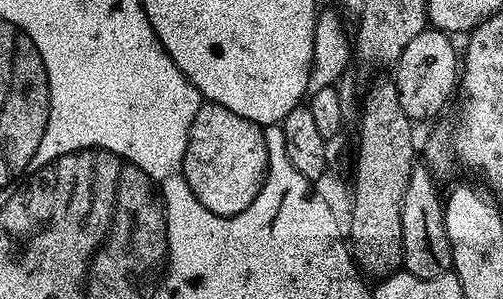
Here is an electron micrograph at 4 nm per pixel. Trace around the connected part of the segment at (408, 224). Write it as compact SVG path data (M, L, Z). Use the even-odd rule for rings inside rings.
M416 165L414 172L409 176L409 188L405 188L405 204L401 204L402 269L422 278L441 276L452 269L451 241L445 232L443 219L445 202L441 194L439 198L434 177L436 178L436 175L426 165Z

